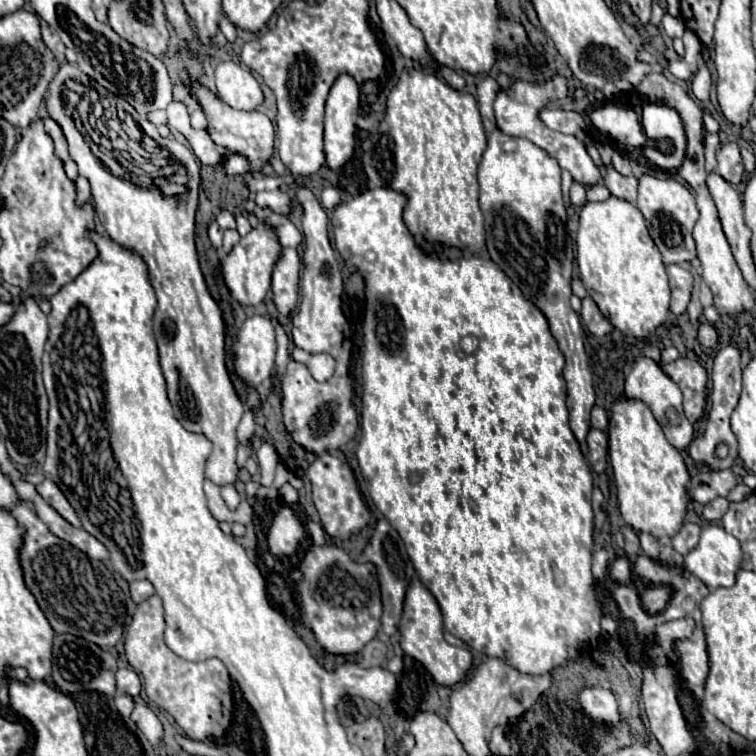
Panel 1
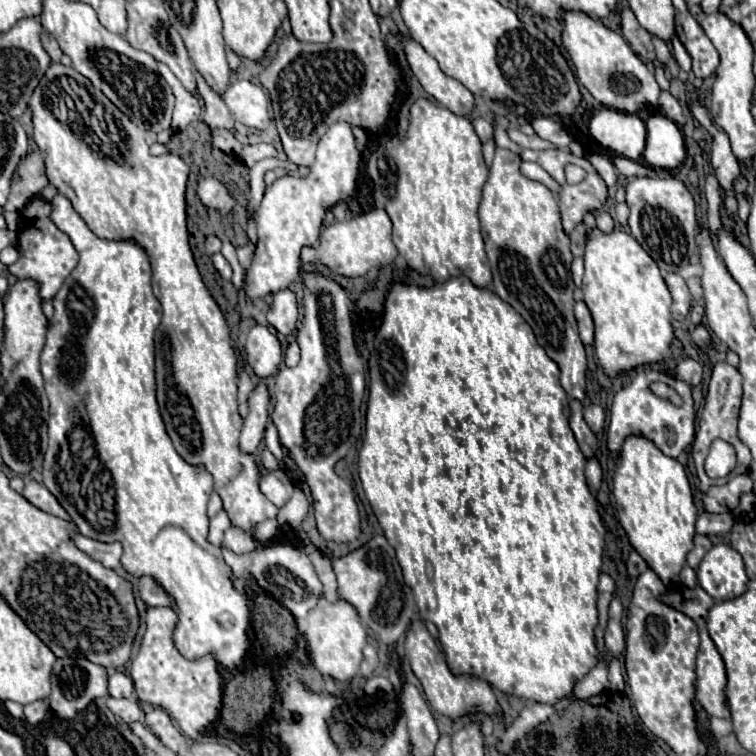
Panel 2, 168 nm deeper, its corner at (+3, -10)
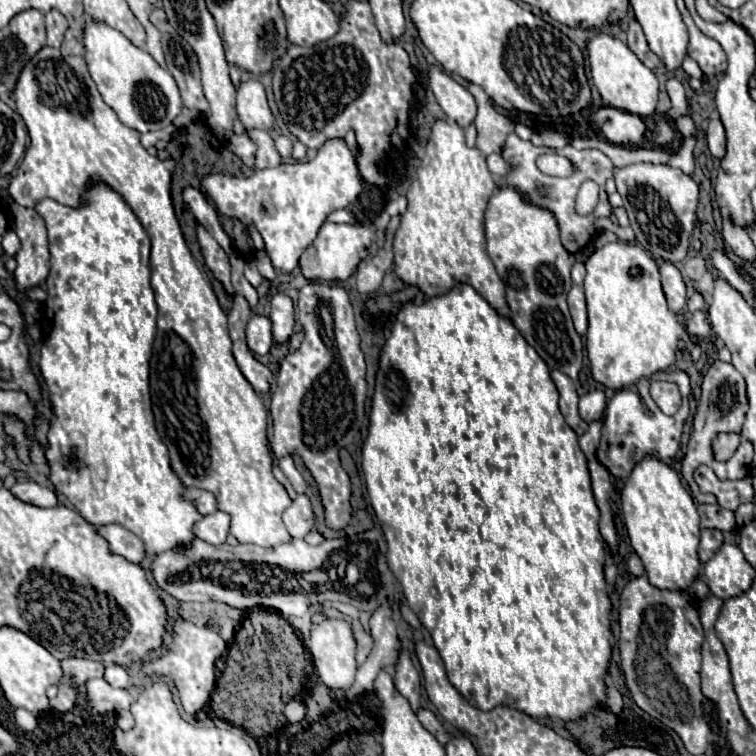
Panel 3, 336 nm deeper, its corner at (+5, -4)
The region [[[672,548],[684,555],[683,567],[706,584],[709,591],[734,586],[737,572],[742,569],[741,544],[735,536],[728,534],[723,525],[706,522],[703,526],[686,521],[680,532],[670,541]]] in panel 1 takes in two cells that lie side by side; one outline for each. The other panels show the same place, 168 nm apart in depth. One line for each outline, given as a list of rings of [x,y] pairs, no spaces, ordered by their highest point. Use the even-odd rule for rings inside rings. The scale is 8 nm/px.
[[[686,521],[685,524],[682,525],[680,532],[671,538],[670,543],[672,548],[674,548],[676,552],[679,552],[679,554],[689,554],[691,550],[696,548],[696,545],[700,541],[701,527],[702,526],[697,523]]]
[[[706,522],[701,527],[700,541],[694,550],[684,555],[683,567],[706,584],[709,591],[716,588],[734,586],[737,572],[742,569],[741,544],[735,536],[728,534],[723,525]]]

